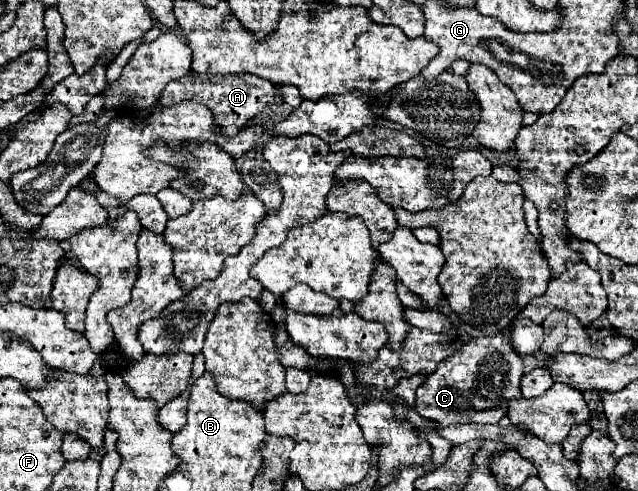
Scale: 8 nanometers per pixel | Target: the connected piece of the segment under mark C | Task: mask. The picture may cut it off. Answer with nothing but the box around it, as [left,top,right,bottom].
[416,333,524,425]

